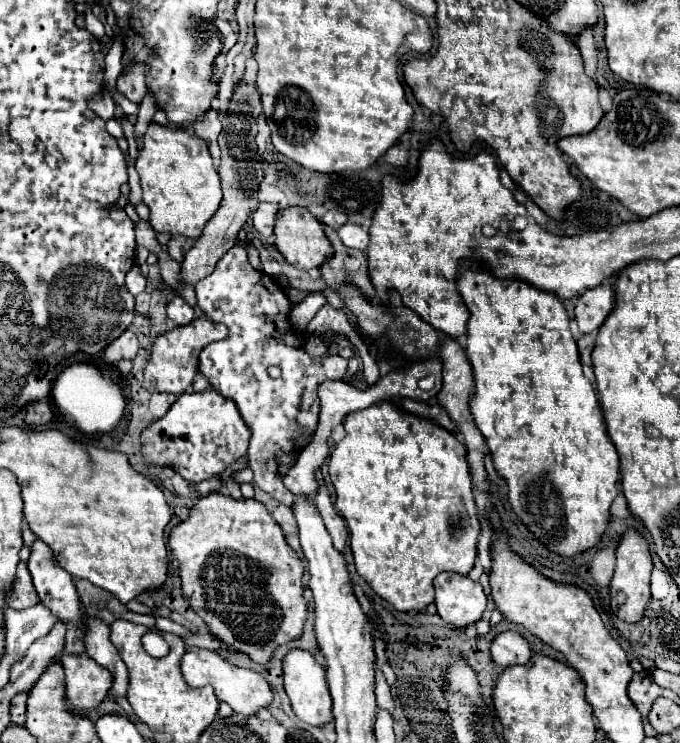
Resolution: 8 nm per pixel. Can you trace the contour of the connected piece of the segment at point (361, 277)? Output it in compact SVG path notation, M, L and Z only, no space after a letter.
M323 225L327 239L333 245L333 255L323 261L319 267L321 279L325 281L327 287L337 287L343 281L355 283L373 303L377 301L377 291L371 283L371 277L367 275L367 257L363 251L355 251L349 247L343 247L343 241L339 239L337 231Z

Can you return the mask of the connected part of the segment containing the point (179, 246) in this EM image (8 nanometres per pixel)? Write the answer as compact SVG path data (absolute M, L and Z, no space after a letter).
M173 235L171 241L167 243L169 255L171 255L175 261L181 261L183 255L185 255L185 251L191 249L193 243L195 243L195 239L187 239L187 237L183 237L183 235Z

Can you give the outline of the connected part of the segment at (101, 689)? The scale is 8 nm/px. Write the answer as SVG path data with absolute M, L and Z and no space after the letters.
M63 655L67 703L71 709L97 709L111 689L111 673L87 655Z

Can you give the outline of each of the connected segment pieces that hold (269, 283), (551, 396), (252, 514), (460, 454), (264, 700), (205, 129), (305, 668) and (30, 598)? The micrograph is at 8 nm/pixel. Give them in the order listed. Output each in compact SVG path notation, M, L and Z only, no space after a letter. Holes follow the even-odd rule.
M241 245L227 251L215 265L215 271L195 285L195 291L197 307L205 313L205 317L223 323L229 329L227 339L215 341L201 351L199 371L209 381L213 391L235 401L251 431L247 459L255 473L255 485L279 503L291 505L293 495L287 487L283 487L283 475L299 457L301 443L313 437L319 425L320 403L319 407L305 409L303 401L319 401L319 383L343 379L349 361L341 355L311 357L305 351L303 339L297 333L287 331L293 329L289 323L289 313L279 325L275 317L269 317L269 311L291 311L291 301L273 277L249 265L247 251ZM269 365L281 367L279 379L271 379L267 375Z
M461 261L459 275L457 275L457 291L463 297L463 303L469 309L469 321L467 321L467 359L473 365L475 373L475 395L471 397L471 415L477 425L477 429L483 433L487 447L493 455L493 465L499 475L507 479L509 485L509 501L513 511L519 515L519 519L529 527L529 531L543 541L551 551L557 551L559 555L577 555L585 549L595 547L595 543L605 533L607 521L609 521L609 507L617 495L617 481L619 481L619 453L615 451L615 445L611 445L611 439L607 439L607 429L603 427L603 411L599 411L599 399L595 395L593 385L583 375L583 365L577 355L577 343L573 339L573 333L569 329L569 315L561 303L559 297L551 295L549 291L531 287L529 283L523 283L521 279L501 279L493 275L489 269L481 269L483 263L479 261Z
M209 493L209 495L201 495L195 505L189 509L189 517L187 521L175 525L169 533L169 549L171 549L171 555L179 561L179 575L181 575L181 591L183 591L183 599L199 613L199 617L207 623L209 631L221 639L227 647L235 649L235 651L241 651L241 653L247 653L255 663L267 663L275 651L277 645L283 645L295 637L301 635L303 631L303 623L307 619L307 603L303 601L303 585L301 585L301 577L303 577L303 571L305 571L305 563L299 559L299 555L287 545L285 541L285 535L279 527L279 523L269 515L267 507L255 499L233 499L229 495L223 495L223 493Z
M381 401L347 415L345 437L329 457L329 477L337 493L337 511L351 533L357 573L397 611L425 611L433 603L433 579L441 571L467 575L477 557L479 519L473 501L465 445L431 419L421 419L393 401Z
M209 649L187 651L183 655L183 661L181 661L181 671L183 671L185 681L191 687L211 685L215 689L219 701L225 701L239 715L257 715L259 709L269 707L273 701L273 689L267 683L267 679L263 679L263 675L259 675L251 669L245 669L245 667L237 667Z
M211 109L211 111L207 111L205 119L195 121L195 123L193 123L193 131L195 131L195 135L199 135L201 139L205 139L205 141L207 141L207 145L209 145L209 151L211 151L213 159L219 159L219 145L217 145L217 137L219 137L219 133L221 133L221 121L219 121L217 111L215 111L215 109Z
M291 649L283 657L283 681L285 691L291 699L295 715L309 725L323 725L331 721L331 695L325 681L325 669L315 661L315 657L305 649Z
M21 561L17 567L17 579L13 585L13 593L9 597L9 605L13 609L29 609L37 603L39 603L39 599L35 593L35 587L31 583L31 573L27 571L27 563Z

